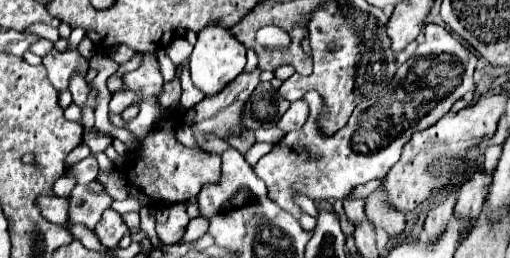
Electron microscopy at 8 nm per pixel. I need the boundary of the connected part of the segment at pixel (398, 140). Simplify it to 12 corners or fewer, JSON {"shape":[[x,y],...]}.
{"shape":[[442,26],[388,92],[320,136],[310,116],[254,166],[296,216],[296,194],[342,200],[384,178],[412,132],[474,92],[478,58]]}

